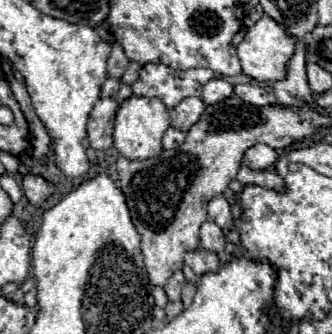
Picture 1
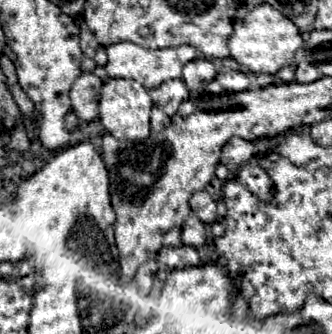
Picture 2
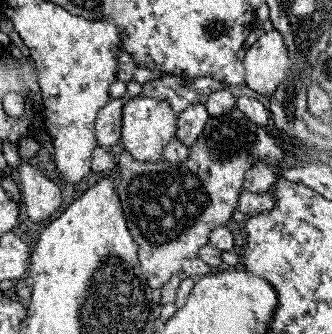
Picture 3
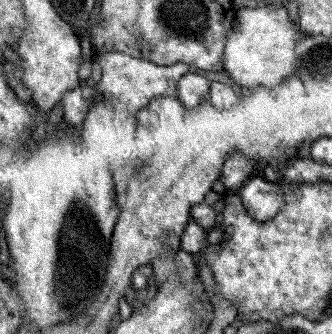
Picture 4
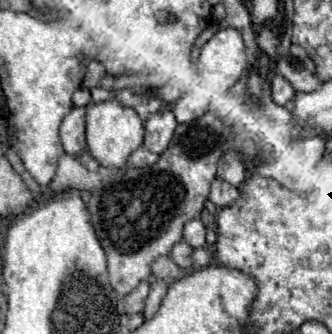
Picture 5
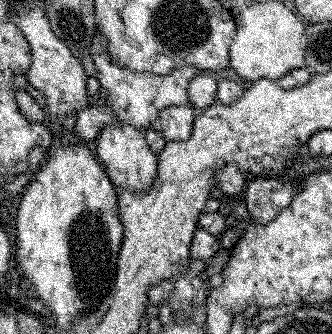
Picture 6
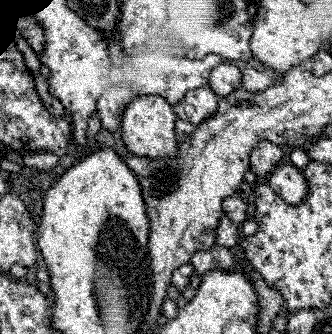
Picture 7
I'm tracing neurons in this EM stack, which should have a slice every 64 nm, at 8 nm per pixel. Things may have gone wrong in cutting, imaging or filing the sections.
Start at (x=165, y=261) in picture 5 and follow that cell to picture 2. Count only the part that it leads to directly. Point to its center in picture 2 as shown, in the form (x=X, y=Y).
(x=175, y=258)

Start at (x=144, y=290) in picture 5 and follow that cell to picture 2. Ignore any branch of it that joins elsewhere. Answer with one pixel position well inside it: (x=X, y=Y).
(x=147, y=273)

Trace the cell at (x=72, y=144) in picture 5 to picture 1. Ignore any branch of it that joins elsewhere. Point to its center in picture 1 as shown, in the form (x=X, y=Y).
(x=101, y=124)

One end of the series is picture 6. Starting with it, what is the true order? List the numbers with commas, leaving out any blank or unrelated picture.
6, 4, 7, 2, 1, 3, 5

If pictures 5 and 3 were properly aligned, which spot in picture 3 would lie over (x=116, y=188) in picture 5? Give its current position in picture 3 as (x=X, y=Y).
(x=144, y=179)

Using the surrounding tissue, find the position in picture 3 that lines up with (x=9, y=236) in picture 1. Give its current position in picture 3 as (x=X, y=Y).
(x=7, y=243)

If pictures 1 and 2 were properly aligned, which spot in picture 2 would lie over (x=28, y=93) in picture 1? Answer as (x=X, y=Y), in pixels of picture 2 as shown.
(x=10, y=62)

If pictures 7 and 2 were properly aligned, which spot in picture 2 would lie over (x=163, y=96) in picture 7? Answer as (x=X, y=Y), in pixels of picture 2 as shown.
(x=138, y=84)

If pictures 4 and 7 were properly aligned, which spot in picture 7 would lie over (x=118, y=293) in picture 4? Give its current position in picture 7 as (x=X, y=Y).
(x=162, y=296)

